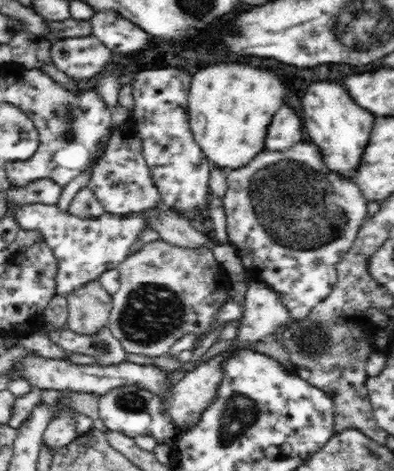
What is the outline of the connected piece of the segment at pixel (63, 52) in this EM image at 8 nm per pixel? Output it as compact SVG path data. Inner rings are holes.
M94 35L89 38L61 39L52 46L51 57L53 57L54 66L64 73L63 78L73 80L77 84L83 81L85 85L91 85L95 81L96 75L100 74L104 67L112 61L113 53Z

